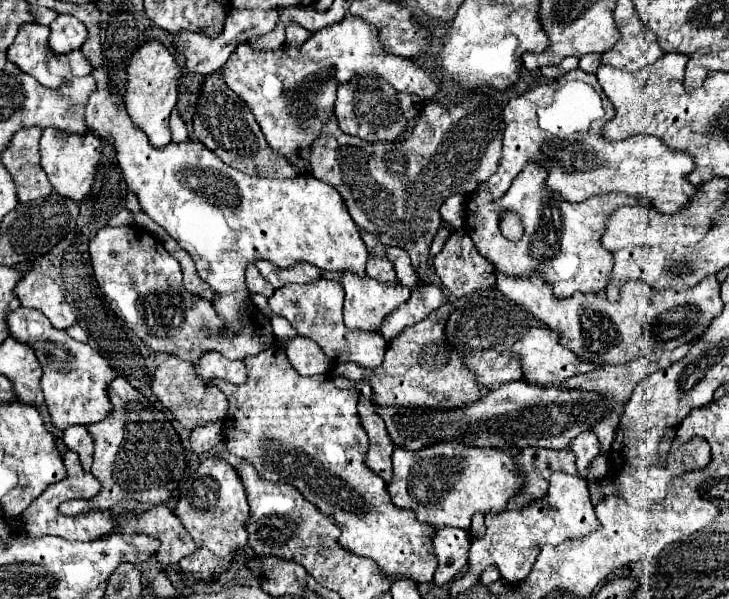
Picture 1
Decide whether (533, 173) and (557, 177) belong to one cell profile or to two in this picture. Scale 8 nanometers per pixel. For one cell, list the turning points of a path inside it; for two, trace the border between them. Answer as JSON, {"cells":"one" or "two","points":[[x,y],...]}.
{"cells":"two","points":[[510,188],[512,181],[524,170],[526,163],[536,162],[547,170],[545,186],[555,194],[560,194],[562,199],[571,202]]}

